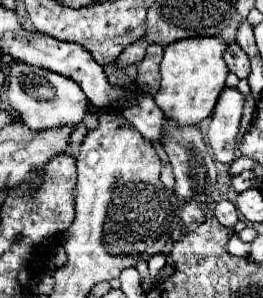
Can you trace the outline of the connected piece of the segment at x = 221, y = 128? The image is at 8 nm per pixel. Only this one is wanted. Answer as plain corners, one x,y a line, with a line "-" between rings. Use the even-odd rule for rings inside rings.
224,88
208,128
208,144
218,162
230,164
234,160
242,106
244,96
236,88

